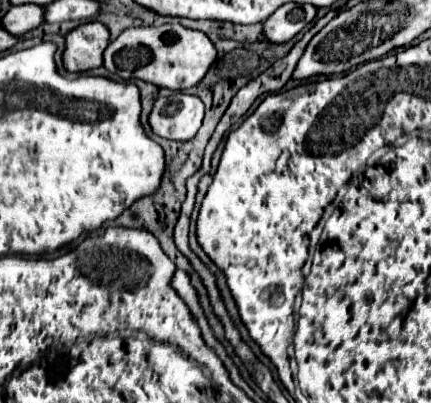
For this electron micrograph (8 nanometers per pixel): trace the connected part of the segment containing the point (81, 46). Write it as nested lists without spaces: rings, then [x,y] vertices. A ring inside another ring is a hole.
[[[102,22],[80,24],[66,36],[64,66],[70,72],[84,72],[102,64],[102,54],[110,44],[110,30]]]

